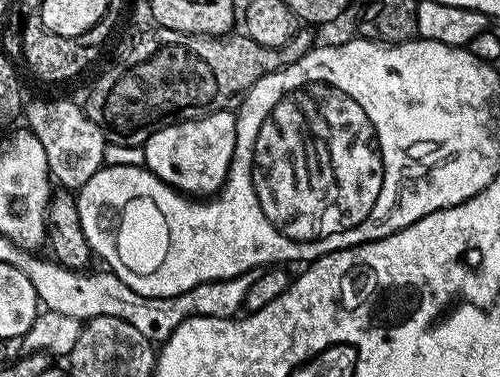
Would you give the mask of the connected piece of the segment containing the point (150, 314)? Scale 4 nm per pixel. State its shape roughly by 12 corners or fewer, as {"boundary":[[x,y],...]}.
{"boundary":[[26,253],[45,310],[118,317],[154,345],[192,317],[243,310],[255,272],[144,297],[106,269]]}

